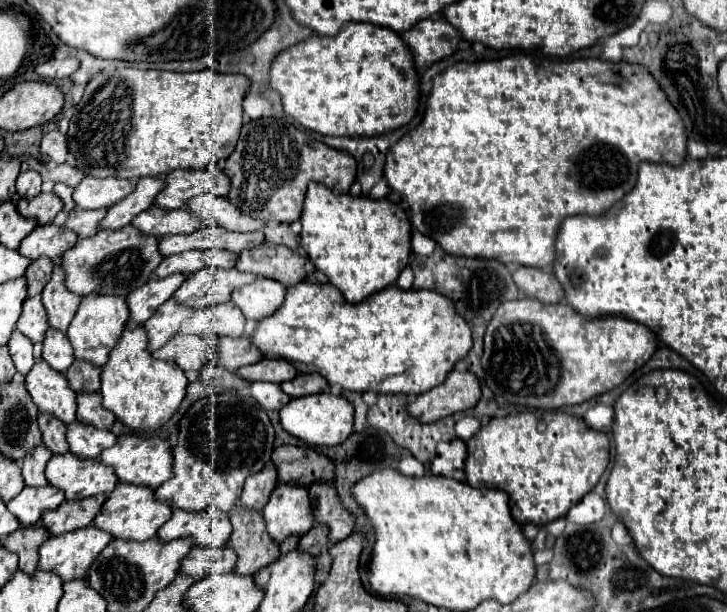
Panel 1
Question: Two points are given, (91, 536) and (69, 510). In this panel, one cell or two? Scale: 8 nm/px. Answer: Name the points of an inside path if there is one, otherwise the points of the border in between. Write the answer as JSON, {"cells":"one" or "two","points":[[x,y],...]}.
{"cells":"two","points":[[51,534],[59,535],[62,533],[69,533],[70,531],[75,531],[76,529],[81,529],[82,527],[87,527],[88,525],[93,524]]}

